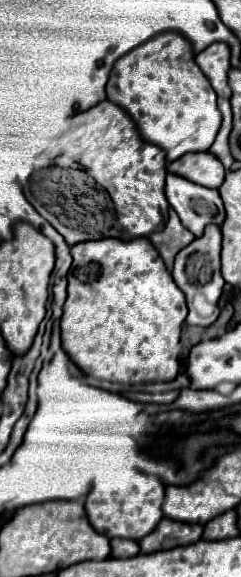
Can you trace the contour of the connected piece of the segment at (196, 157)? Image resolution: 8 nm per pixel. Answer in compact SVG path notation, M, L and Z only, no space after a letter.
M209 151L185 153L177 161L169 163L169 173L175 173L193 183L205 185L209 189L219 189L225 179L225 169L223 169L221 161L215 155L211 155Z

